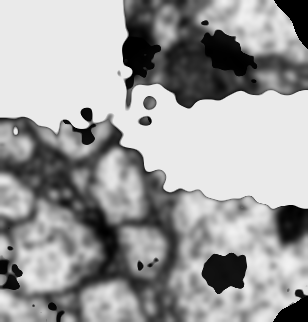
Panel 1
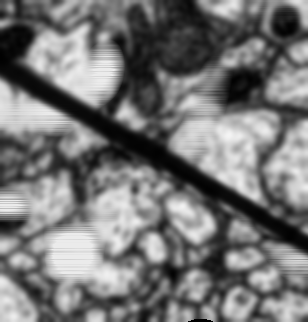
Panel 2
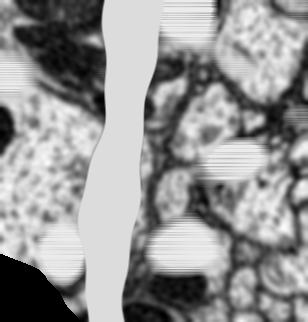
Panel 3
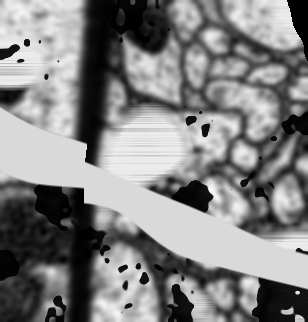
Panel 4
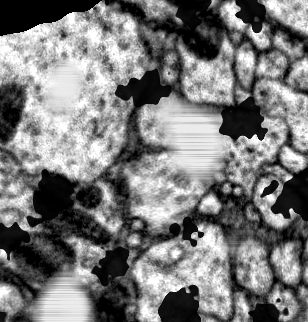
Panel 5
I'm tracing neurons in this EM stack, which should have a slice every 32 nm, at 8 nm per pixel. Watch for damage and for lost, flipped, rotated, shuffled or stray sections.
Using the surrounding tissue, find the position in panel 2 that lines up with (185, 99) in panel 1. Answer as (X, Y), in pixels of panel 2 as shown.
(169, 65)

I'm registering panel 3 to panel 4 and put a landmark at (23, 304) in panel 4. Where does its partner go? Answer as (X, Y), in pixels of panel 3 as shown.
(85, 4)

